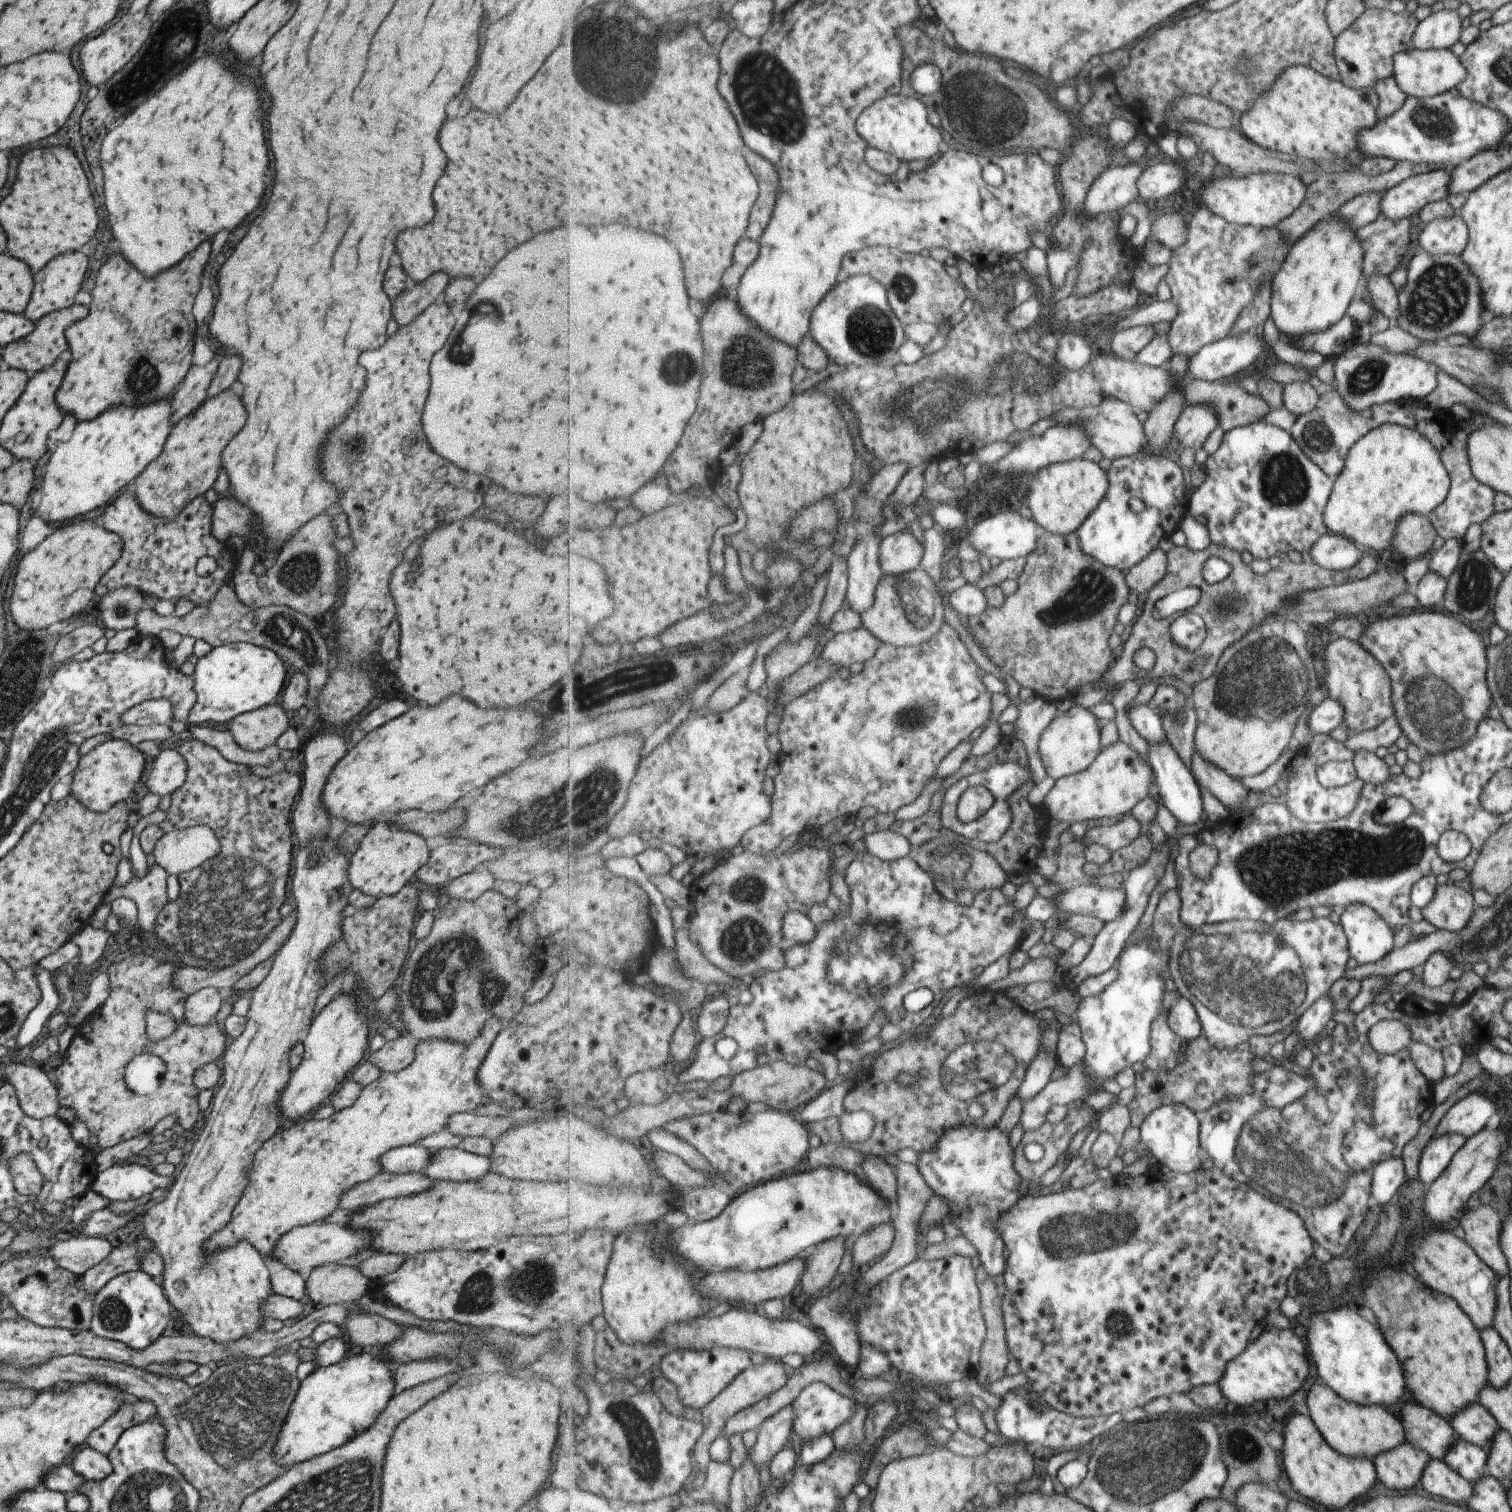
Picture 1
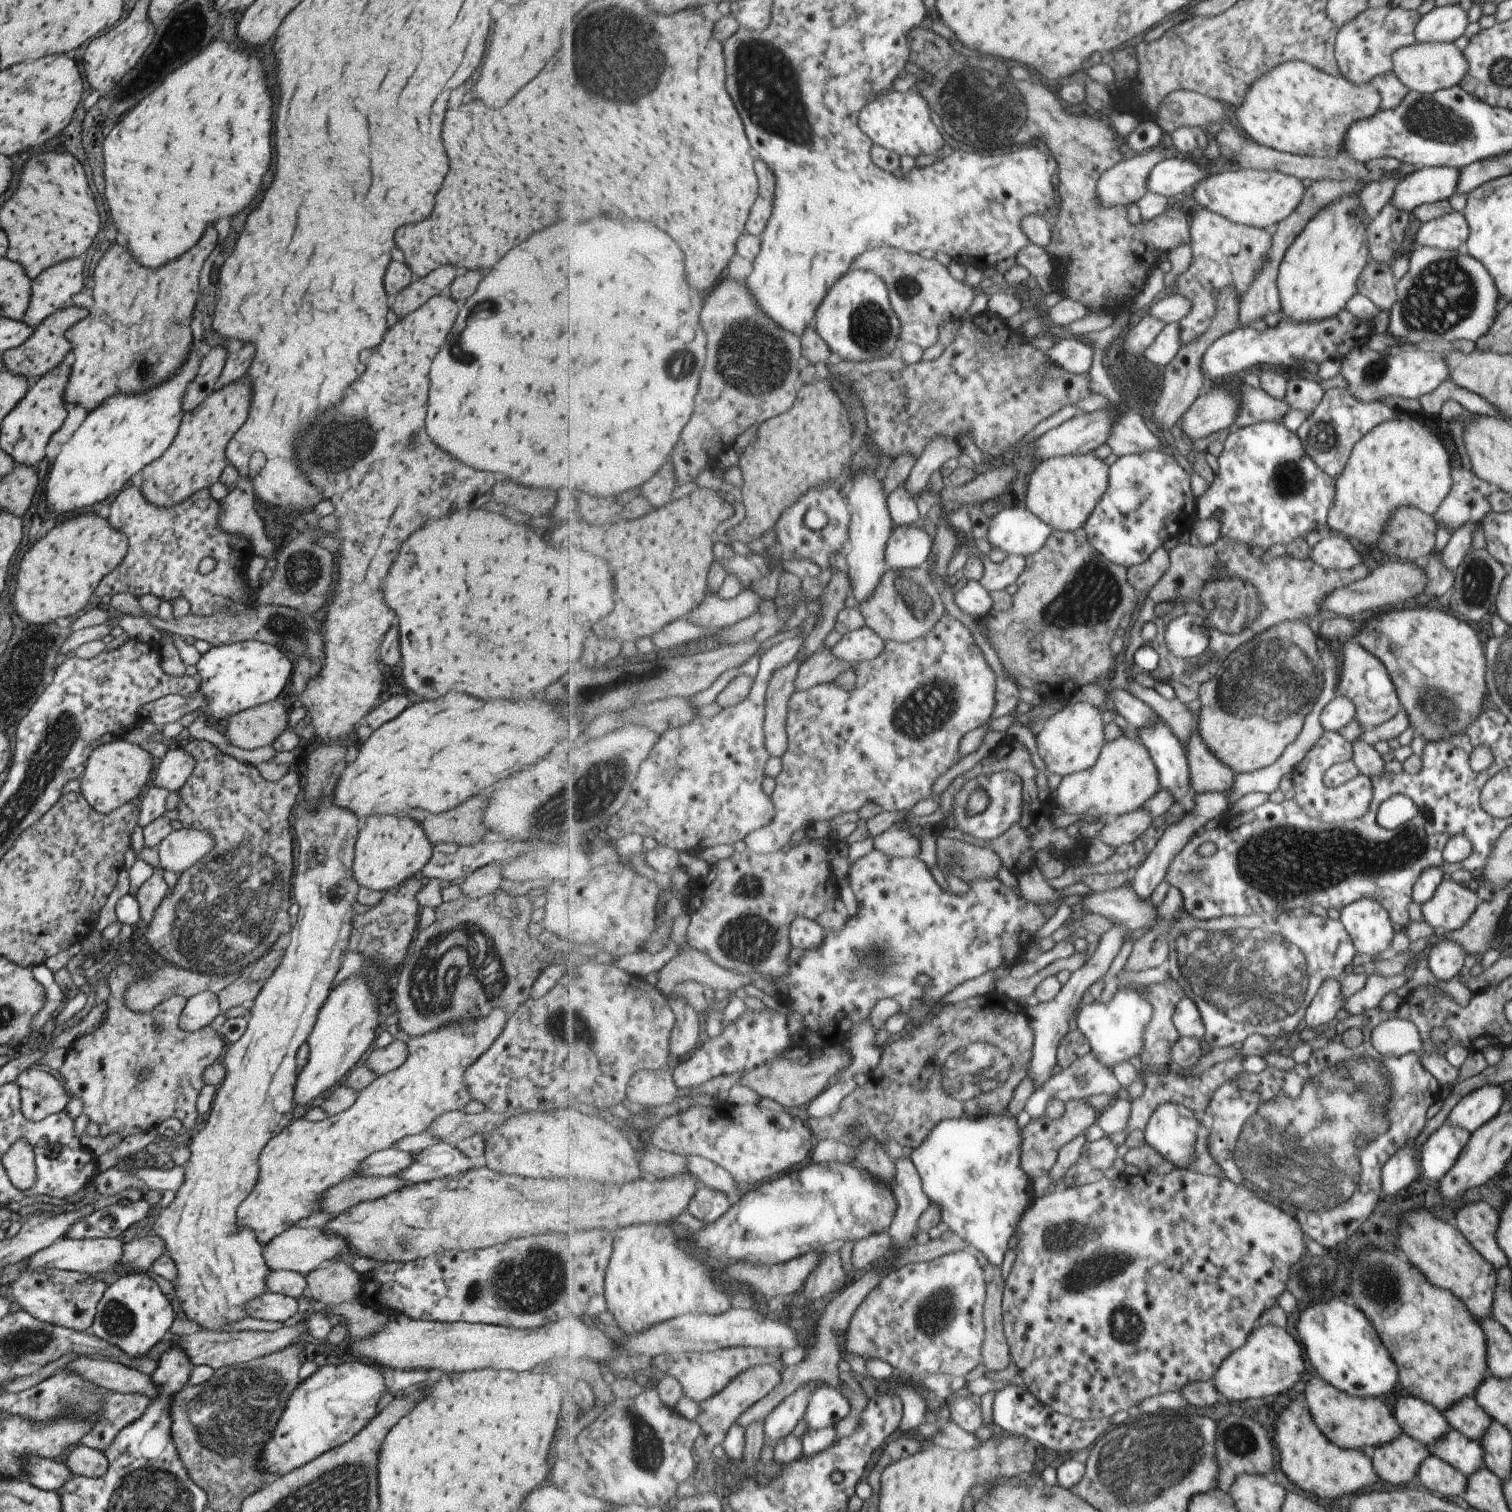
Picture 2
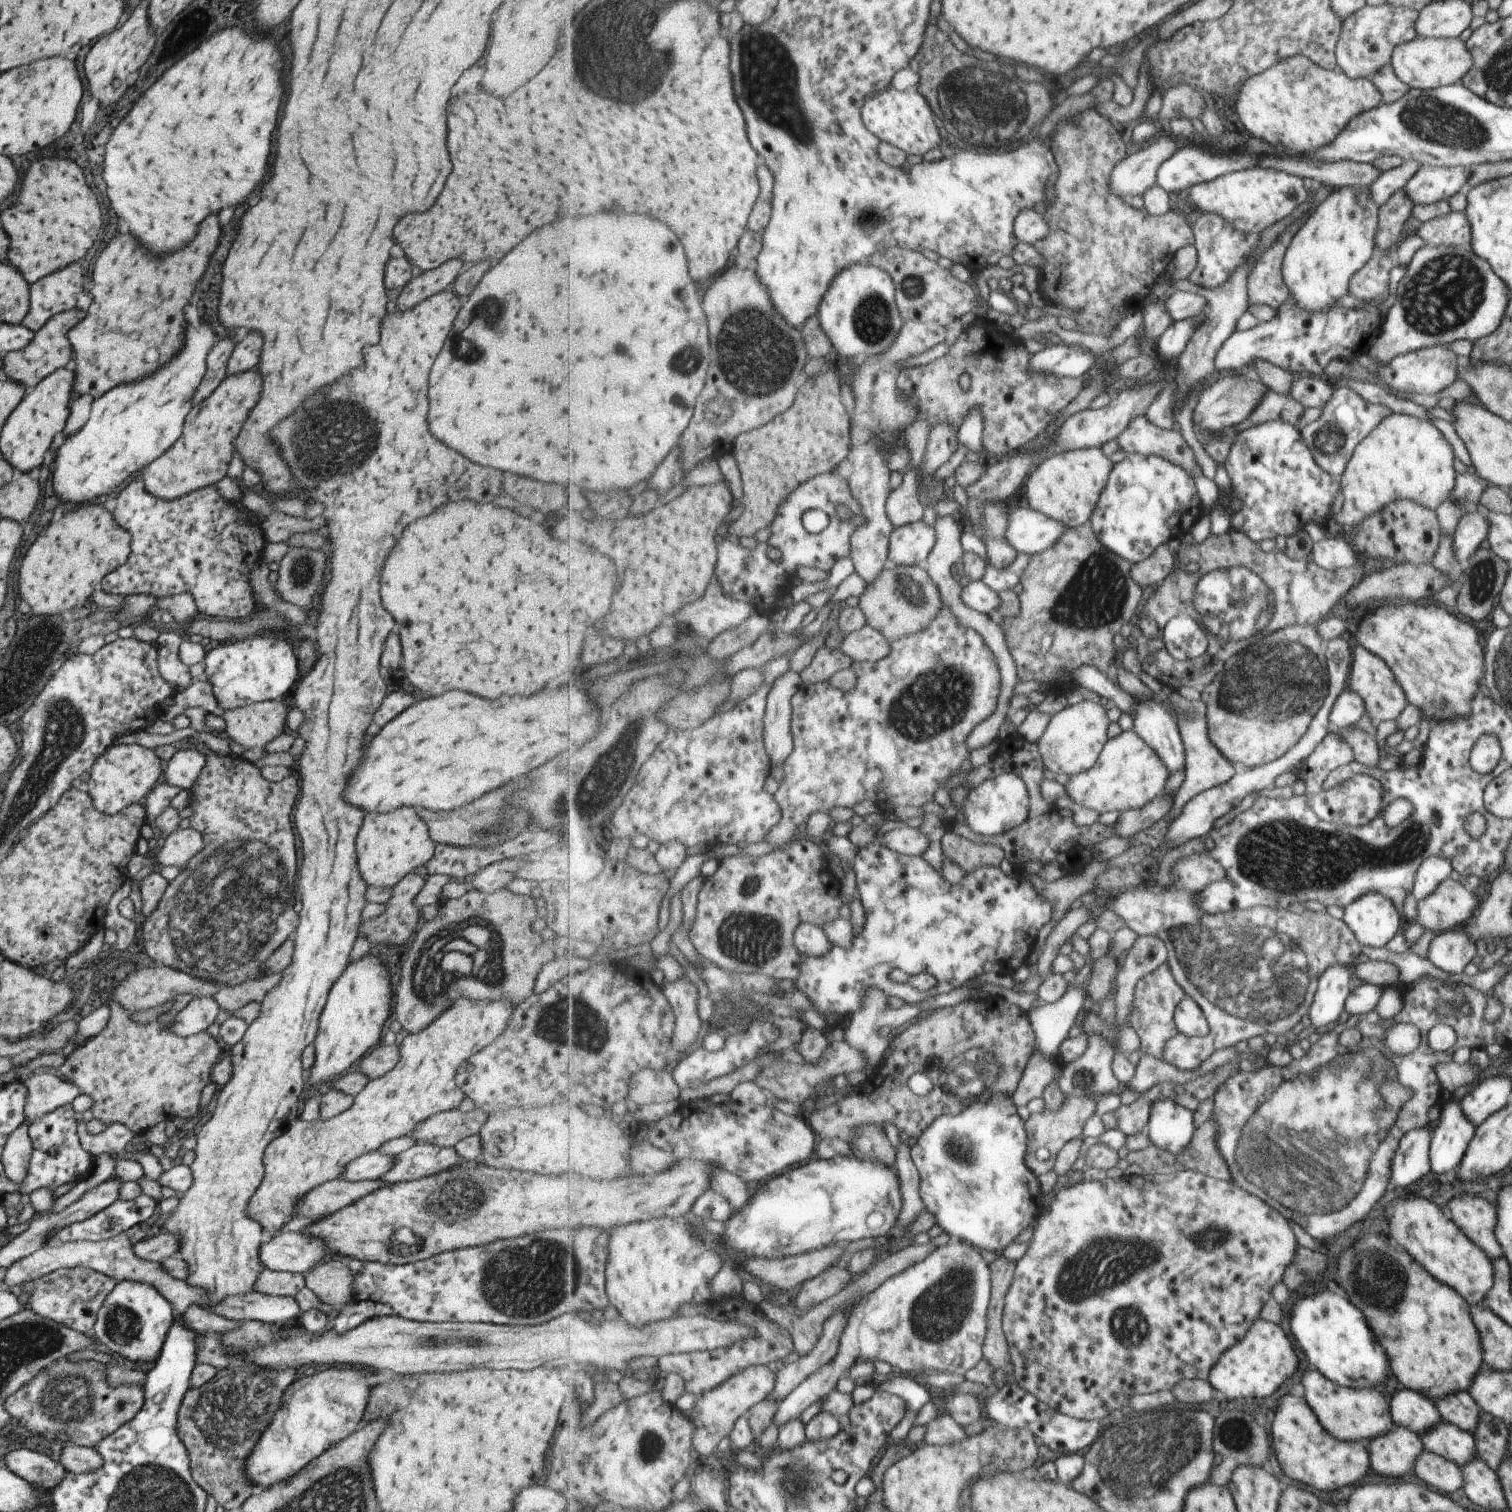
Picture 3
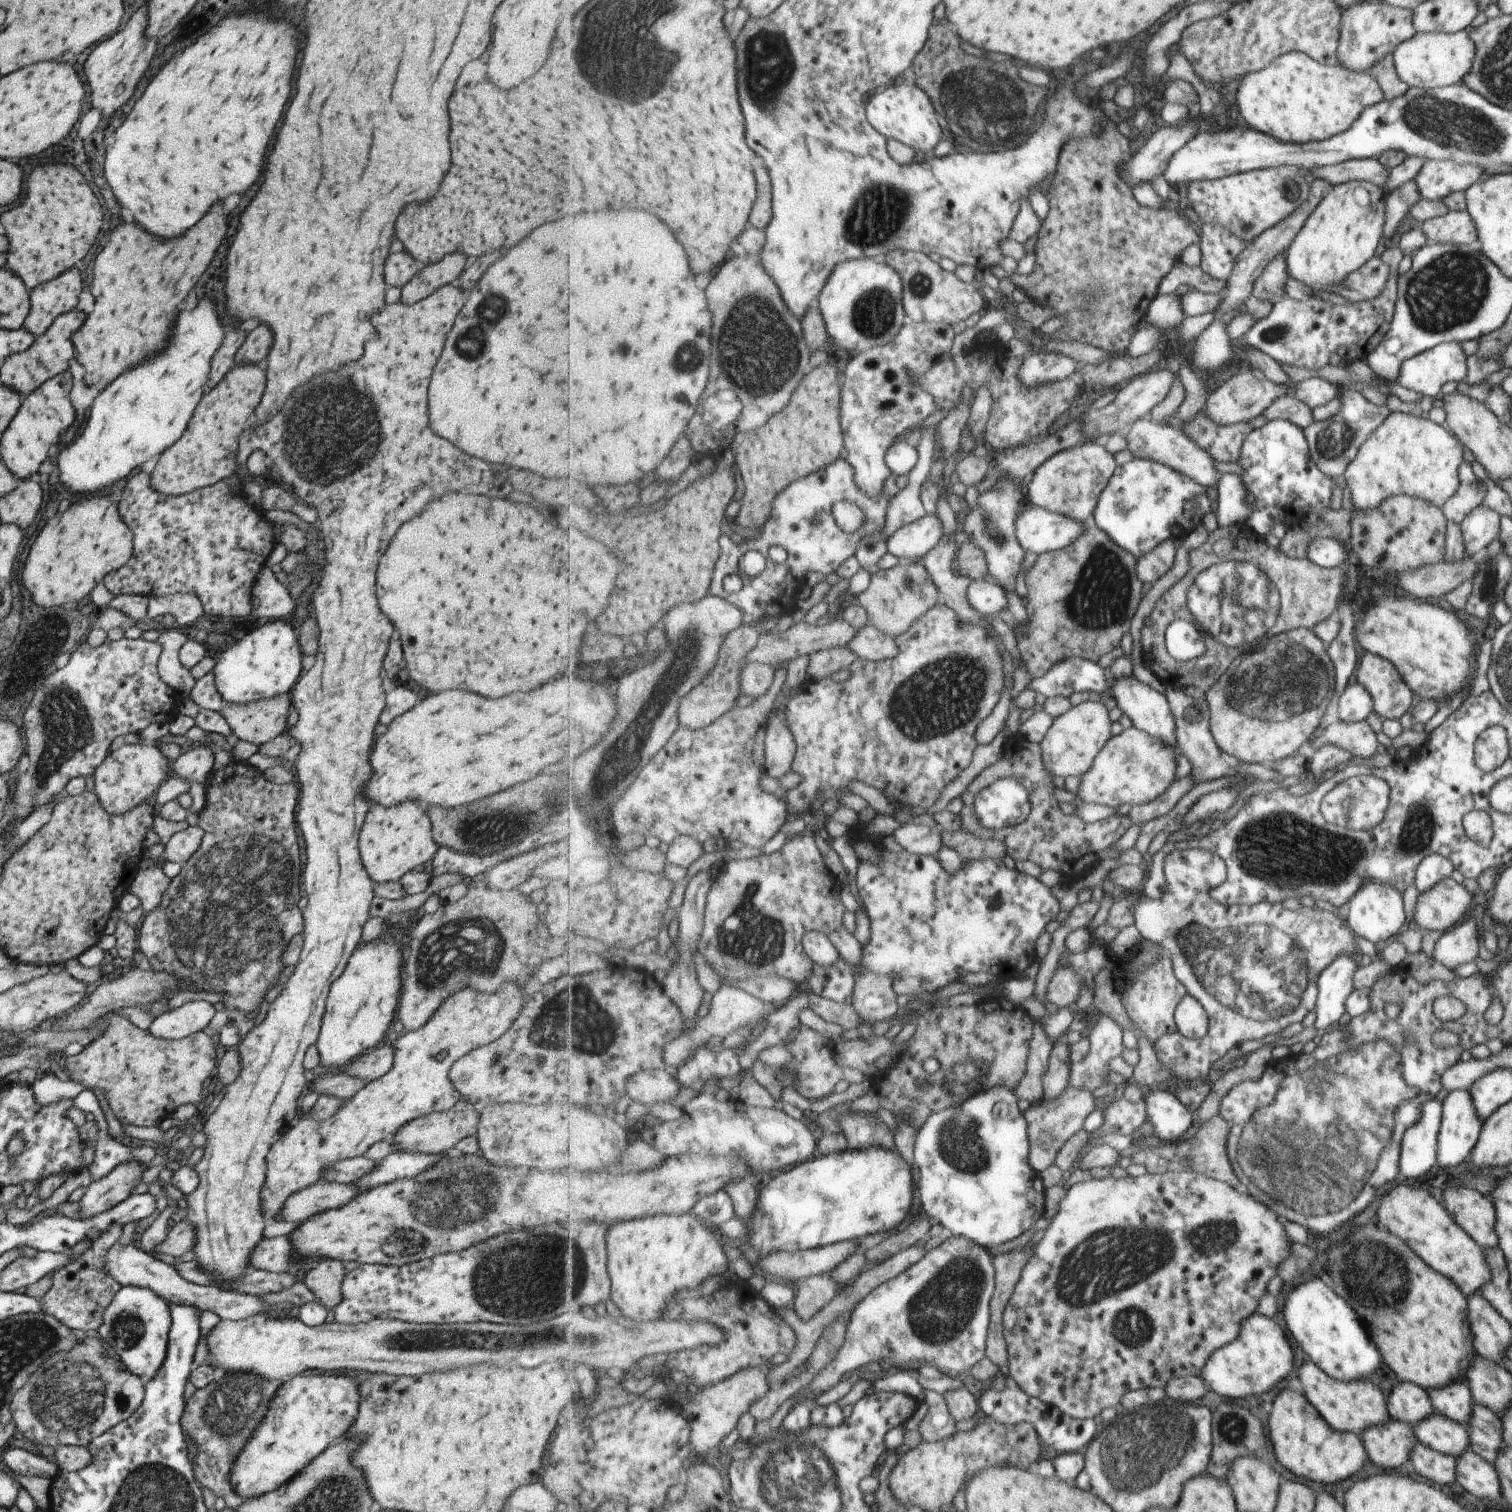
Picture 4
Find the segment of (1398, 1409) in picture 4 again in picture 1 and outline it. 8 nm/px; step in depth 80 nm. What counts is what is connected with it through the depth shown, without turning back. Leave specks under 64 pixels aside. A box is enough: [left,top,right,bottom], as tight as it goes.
[1400,1401,1457,1460]

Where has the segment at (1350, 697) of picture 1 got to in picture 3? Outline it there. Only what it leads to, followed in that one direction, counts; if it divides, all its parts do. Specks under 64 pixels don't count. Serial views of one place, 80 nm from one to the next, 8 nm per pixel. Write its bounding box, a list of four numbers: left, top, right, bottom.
[1347,644,1408,726]

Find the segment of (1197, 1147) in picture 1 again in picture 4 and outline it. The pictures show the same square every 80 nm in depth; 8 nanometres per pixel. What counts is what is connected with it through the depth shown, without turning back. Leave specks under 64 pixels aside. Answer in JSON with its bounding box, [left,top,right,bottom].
[1147,1087,1194,1144]

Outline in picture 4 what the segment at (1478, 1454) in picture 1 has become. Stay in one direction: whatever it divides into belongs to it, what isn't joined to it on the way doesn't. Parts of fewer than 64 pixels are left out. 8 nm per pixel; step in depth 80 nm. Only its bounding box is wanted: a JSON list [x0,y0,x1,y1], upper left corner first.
[1410,1414,1468,1457]

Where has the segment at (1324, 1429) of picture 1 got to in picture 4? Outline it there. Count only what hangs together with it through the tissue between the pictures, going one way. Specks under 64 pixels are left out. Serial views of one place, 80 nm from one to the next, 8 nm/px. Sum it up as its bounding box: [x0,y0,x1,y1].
[1297,1359,1387,1433]

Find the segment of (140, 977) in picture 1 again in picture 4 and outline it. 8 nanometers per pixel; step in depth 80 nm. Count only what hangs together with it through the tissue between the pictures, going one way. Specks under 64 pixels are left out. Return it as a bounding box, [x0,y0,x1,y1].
[60,1012,216,1126]

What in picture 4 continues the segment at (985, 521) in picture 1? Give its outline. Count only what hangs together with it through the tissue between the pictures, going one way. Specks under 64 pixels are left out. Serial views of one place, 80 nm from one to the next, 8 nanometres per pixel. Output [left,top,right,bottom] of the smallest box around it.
[1016,505,1087,555]

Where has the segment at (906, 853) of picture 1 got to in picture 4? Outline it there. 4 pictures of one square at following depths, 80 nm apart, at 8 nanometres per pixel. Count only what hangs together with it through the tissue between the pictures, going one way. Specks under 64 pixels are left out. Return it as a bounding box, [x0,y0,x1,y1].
[893,822,944,857]

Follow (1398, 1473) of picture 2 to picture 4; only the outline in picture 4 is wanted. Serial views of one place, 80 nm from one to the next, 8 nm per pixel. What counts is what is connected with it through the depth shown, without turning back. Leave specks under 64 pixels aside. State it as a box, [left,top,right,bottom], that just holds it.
[1360,1419,1415,1471]

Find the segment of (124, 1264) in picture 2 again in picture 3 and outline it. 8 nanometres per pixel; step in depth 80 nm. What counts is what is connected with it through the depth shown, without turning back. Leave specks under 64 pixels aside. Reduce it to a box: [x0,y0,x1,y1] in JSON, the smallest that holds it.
[132,1230,180,1262]

